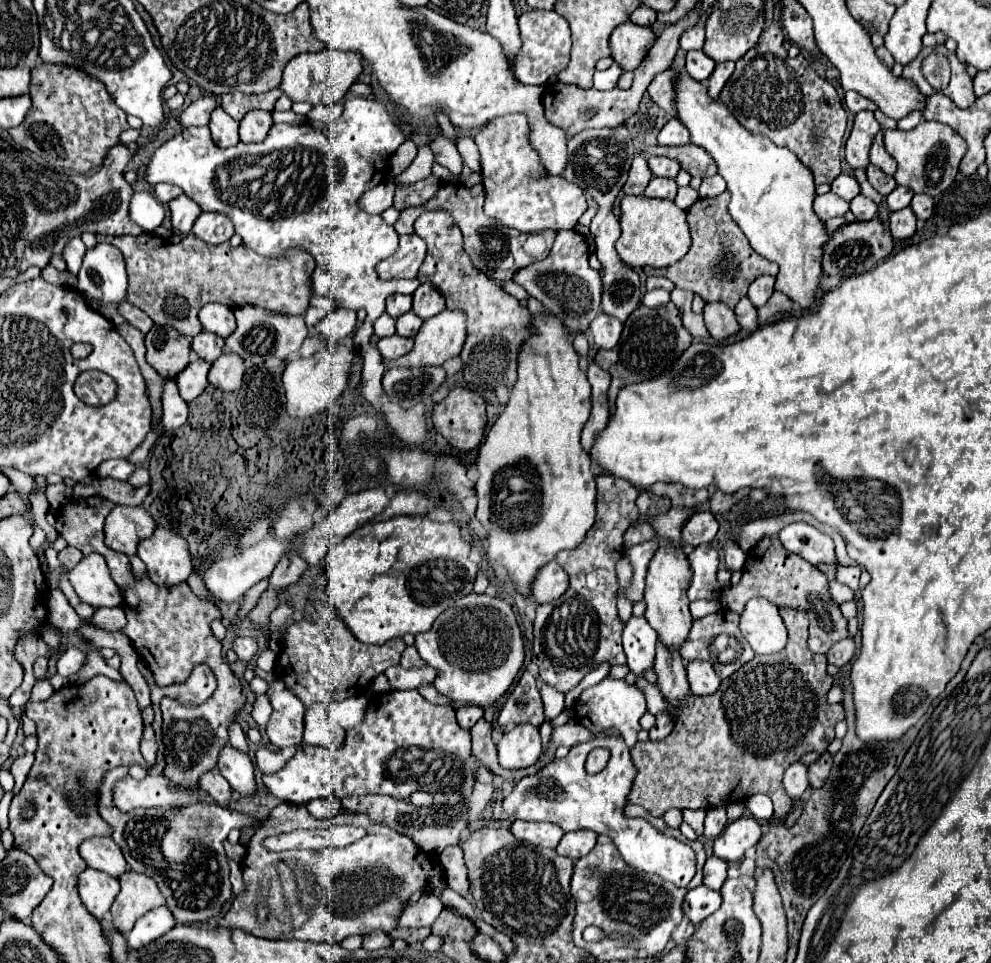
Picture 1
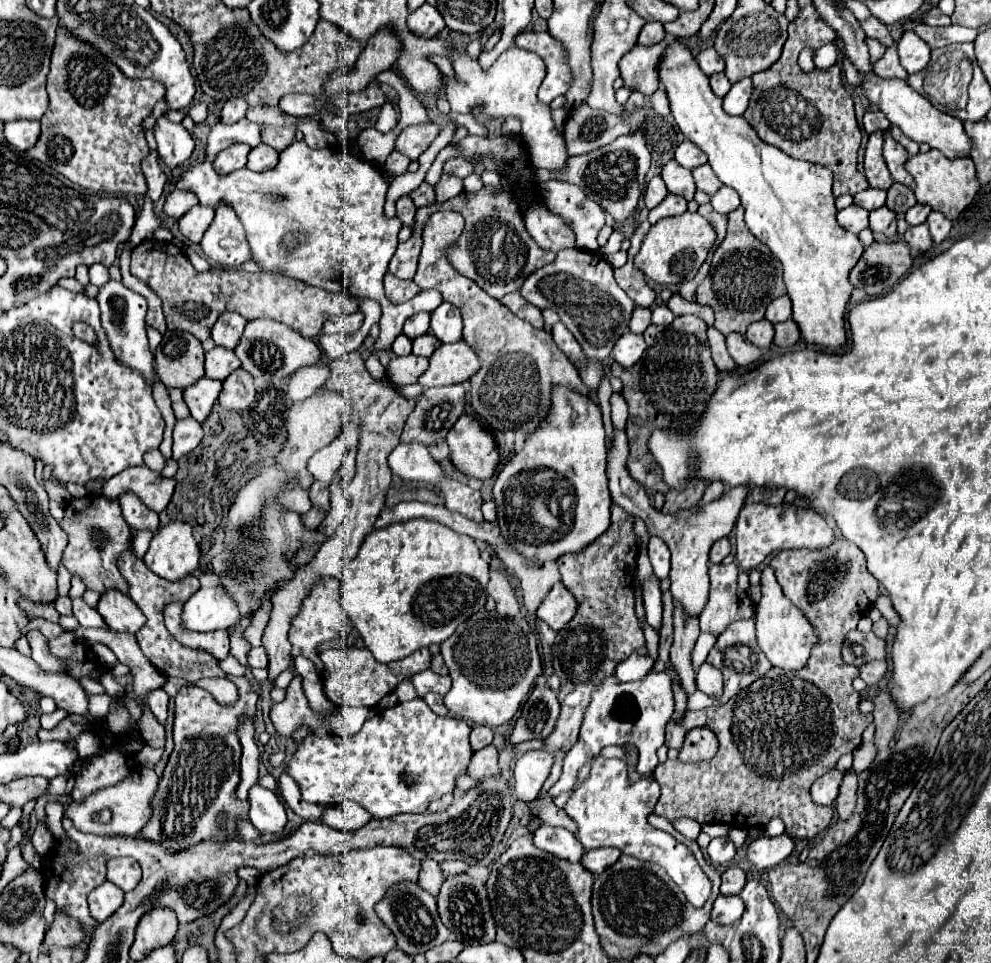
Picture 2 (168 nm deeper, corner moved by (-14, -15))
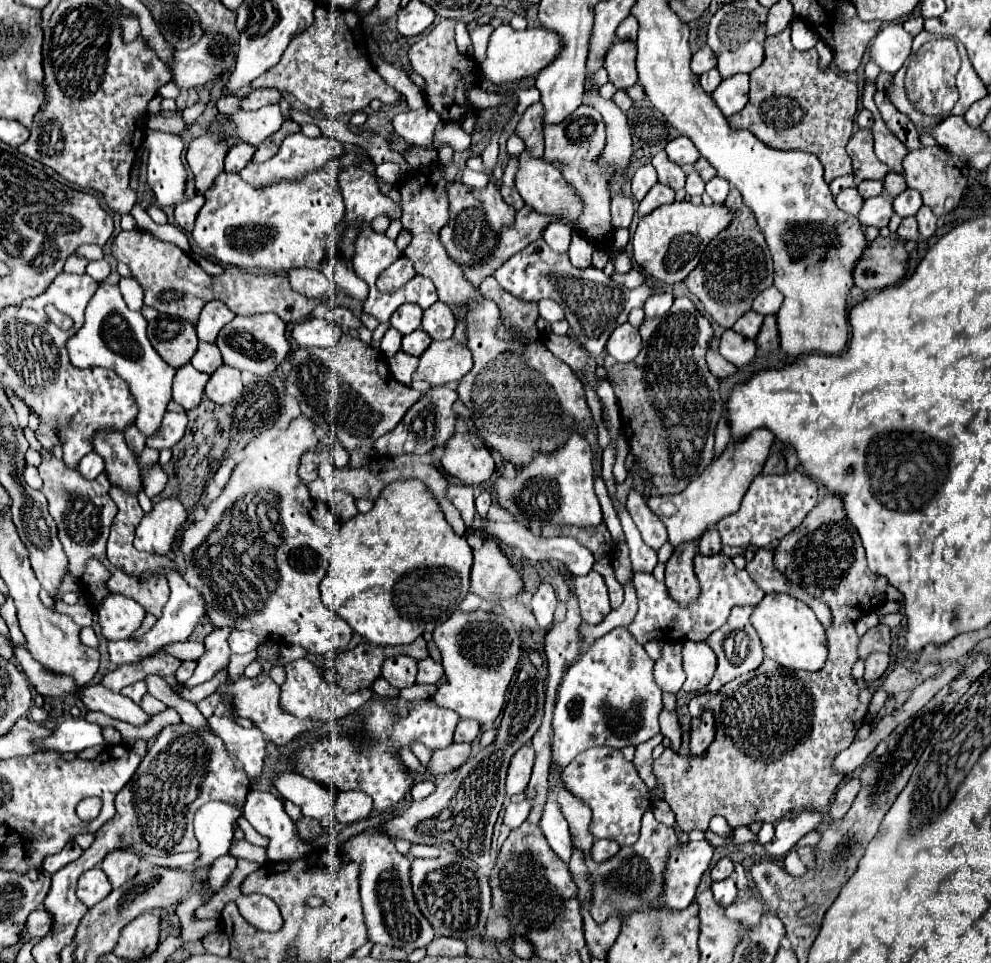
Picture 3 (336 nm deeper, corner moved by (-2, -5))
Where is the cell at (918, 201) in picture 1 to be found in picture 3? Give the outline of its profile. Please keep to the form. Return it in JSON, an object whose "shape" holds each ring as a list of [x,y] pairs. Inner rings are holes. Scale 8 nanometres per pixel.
{"shape":[[[922,206],[920,210],[918,210],[918,214],[916,214],[916,220],[918,220],[918,230],[920,230],[920,234],[928,240],[934,232],[936,232],[936,216],[932,214],[932,210],[928,208],[928,206]]]}

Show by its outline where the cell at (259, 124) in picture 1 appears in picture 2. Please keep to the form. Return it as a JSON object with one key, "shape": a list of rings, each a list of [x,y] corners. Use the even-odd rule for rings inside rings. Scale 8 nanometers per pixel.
{"shape":[[[260,144],[250,150],[246,168],[254,170],[254,172],[264,172],[264,170],[274,168],[276,164],[278,164],[278,152],[274,152],[274,148],[270,148],[266,144]]]}

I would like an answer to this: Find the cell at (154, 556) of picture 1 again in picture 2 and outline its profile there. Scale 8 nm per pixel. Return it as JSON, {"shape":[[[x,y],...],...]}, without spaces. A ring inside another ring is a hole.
{"shape":[[[170,522],[152,538],[144,564],[166,580],[180,580],[200,566],[200,548],[186,522]]]}

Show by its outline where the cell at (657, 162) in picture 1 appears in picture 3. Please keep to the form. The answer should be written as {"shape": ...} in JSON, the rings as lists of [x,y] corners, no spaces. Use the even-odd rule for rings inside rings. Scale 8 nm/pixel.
{"shape":[[[658,152],[658,154],[652,158],[652,166],[654,166],[656,172],[658,172],[658,182],[660,182],[660,184],[670,186],[672,190],[684,188],[684,184],[686,184],[686,174],[684,174],[684,170],[682,170],[678,164],[670,162],[670,158],[668,158],[664,152]]]}

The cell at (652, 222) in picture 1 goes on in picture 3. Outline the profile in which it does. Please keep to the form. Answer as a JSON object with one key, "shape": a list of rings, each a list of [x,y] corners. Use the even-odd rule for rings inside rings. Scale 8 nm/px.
{"shape":[[[684,200],[660,206],[658,210],[652,210],[648,216],[644,216],[638,222],[638,228],[632,238],[634,260],[646,274],[662,282],[668,284],[680,282],[686,278],[686,274],[694,270],[706,244],[728,224],[730,224],[730,214],[722,204],[694,206],[690,200]]]}

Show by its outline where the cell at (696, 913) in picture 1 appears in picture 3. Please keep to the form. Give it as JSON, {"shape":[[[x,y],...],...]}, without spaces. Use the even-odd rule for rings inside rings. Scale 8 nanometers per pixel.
{"shape":[[[726,878],[722,882],[714,882],[712,892],[714,892],[714,900],[720,906],[730,906],[738,896],[738,890],[736,890],[736,884],[732,878]]]}

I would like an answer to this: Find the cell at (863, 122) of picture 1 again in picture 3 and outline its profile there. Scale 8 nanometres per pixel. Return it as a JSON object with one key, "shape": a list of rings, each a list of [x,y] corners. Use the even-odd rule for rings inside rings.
{"shape":[[[858,130],[848,142],[848,154],[852,158],[854,174],[858,180],[884,180],[888,172],[888,168],[876,158],[872,144],[870,130]]]}

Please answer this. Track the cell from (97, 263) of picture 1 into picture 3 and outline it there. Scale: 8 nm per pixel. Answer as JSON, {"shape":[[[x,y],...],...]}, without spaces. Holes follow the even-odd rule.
{"shape":[[[102,284],[98,292],[92,296],[92,300],[88,302],[84,326],[68,340],[66,348],[68,348],[70,362],[74,366],[110,368],[128,382],[140,408],[136,426],[148,438],[162,424],[166,404],[172,398],[170,388],[176,370],[170,368],[162,358],[158,358],[158,352],[152,348],[150,340],[146,338],[146,324],[148,322],[140,312],[128,310],[118,286]]]}

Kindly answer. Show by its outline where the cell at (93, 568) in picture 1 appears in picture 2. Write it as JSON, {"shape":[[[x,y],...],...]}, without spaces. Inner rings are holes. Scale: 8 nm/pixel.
{"shape":[[[118,590],[102,594],[100,604],[98,604],[98,612],[104,618],[104,622],[108,624],[108,628],[114,632],[136,634],[146,622],[146,616],[132,602],[132,598],[118,592]]]}

